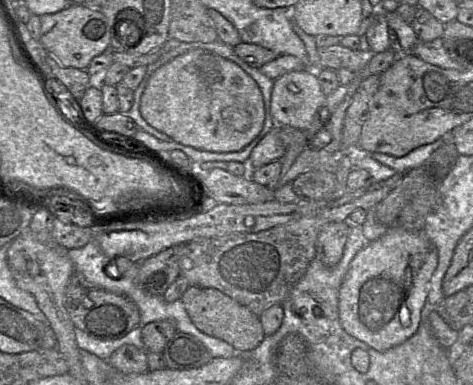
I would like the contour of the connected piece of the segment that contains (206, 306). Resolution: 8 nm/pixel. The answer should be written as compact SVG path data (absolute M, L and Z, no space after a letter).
M189 286L181 300L191 321L200 331L229 343L237 353L250 352L265 337L259 316L217 289Z

